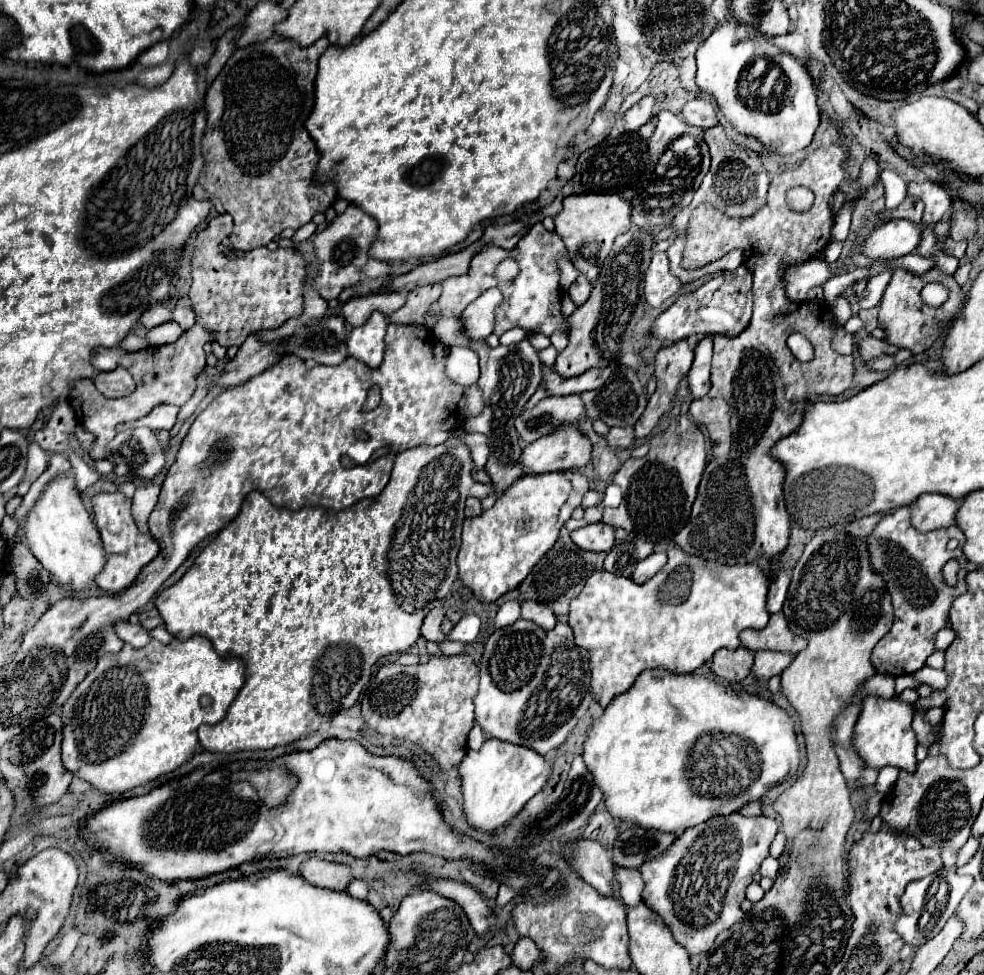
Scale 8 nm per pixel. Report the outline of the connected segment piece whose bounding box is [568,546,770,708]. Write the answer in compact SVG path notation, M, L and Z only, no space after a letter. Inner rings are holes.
M674 546L668 552L668 564L644 584L636 584L631 577L616 576L612 572L594 572L584 590L570 602L568 624L574 630L576 644L590 654L592 694L602 708L606 708L618 694L626 692L640 672L648 668L666 668L674 674L690 674L708 662L720 648L738 648L738 634L746 628L766 626L770 614L766 610L768 578L756 564L730 566L696 558Z

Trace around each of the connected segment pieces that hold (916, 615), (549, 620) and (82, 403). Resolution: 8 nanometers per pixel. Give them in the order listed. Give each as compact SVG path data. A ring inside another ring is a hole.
M910 506L892 510L890 514L884 514L884 518L874 526L872 534L866 536L866 544L870 550L870 566L876 574L886 578L886 588L890 590L892 606L894 606L894 624L890 632L876 644L872 652L872 664L878 672L882 674L892 674L892 676L902 676L902 674L912 674L920 670L926 662L926 658L934 652L934 636L940 628L948 624L948 610L952 602L966 592L966 564L968 560L962 554L964 546L964 534L958 526L948 526L940 528L934 532L916 532L910 524ZM948 560L958 560L960 570L958 570L958 582L954 586L946 584L942 578L942 568Z
M522 602L522 618L524 620L530 620L538 626L542 626L544 630L552 630L554 624L556 624L556 618L554 618L554 612L544 606L544 604L538 604L538 602Z
M194 324L192 328L184 330L184 334L176 342L166 344L166 346L150 346L150 348L136 350L136 352L126 352L120 346L94 350L94 358L92 358L94 370L110 372L118 366L124 366L126 370L130 370L130 374L136 380L136 390L124 398L102 396L90 378L82 378L74 384L72 394L70 394L70 404L76 410L82 426L86 426L86 430L96 436L94 460L104 458L104 448L114 438L114 434L116 434L114 428L118 424L138 420L144 414L148 414L152 408L156 408L158 404L182 406L194 394L196 378L206 366L206 354L202 350L202 346L206 342L214 342L214 338L200 324Z

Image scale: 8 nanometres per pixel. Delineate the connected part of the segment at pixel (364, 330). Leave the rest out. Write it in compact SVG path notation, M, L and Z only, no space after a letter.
M374 312L364 326L360 326L358 330L354 328L350 332L348 354L358 358L370 368L376 368L384 356L386 326L388 326L386 316L382 312Z

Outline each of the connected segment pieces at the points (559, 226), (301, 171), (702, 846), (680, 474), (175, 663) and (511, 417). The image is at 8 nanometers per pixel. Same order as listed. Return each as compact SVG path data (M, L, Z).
M572 194L564 198L564 208L554 218L556 232L564 240L568 248L568 258L572 264L590 280L594 282L600 276L600 268L612 250L616 236L628 232L632 204L622 200L618 194Z
M272 36L266 42L250 44L236 50L216 80L206 92L206 132L202 138L204 172L194 184L194 198L220 200L226 212L234 218L234 230L230 242L242 252L266 246L274 236L286 228L298 230L308 224L318 212L326 212L336 200L336 188L332 182L318 184L314 170L320 160L320 152L304 128L306 118L314 108L314 78L318 58L328 48L328 40L320 38L310 48L300 48L296 42Z
M734 812L730 816L714 816L708 822L684 830L666 852L642 864L640 872L646 884L642 892L642 902L658 912L666 926L670 926L674 940L682 944L690 956L708 952L720 932L732 928L738 920L742 920L744 912L740 910L740 902L744 900L746 886L752 882L752 876L758 872L762 860L770 856L768 850L778 828L780 822L768 816L746 818L740 812Z
M676 416L668 430L650 438L650 452L644 458L630 458L622 464L622 468L614 476L614 484L622 490L622 504L618 508L604 508L604 524L614 528L624 528L628 534L636 538L646 538L646 542L654 544L670 544L674 534L682 530L688 522L692 502L696 500L698 484L702 480L702 472L706 468L706 440L698 424L688 416Z
M192 636L188 640L174 638L170 644L150 640L144 648L124 644L118 654L98 658L98 666L78 684L62 706L62 764L102 794L122 794L162 774L174 772L192 758L198 744L198 726L216 724L226 716L244 678L244 662L240 658L220 658L206 636Z
M442 316L440 322L434 326L434 334L436 334L436 338L444 346L452 346L452 344L456 344L456 346L470 346L480 356L478 388L482 390L484 410L482 410L482 414L478 414L474 418L466 418L464 428L466 430L472 430L472 432L482 432L482 434L486 434L490 438L490 452L492 454L490 454L484 470L492 478L494 492L488 498L482 500L484 510L488 510L492 506L492 502L512 482L516 482L520 476L524 476L522 474L522 464L518 462L518 458L522 454L522 446L520 446L520 436L518 436L518 432L514 428L514 420L522 414L524 404L530 400L530 396L538 390L538 386L542 382L542 362L540 362L538 352L534 350L534 346L528 342L528 338L524 338L520 342L520 346L498 346L498 348L488 348L480 340L478 342L470 342L460 332L460 318L446 318L446 316Z

